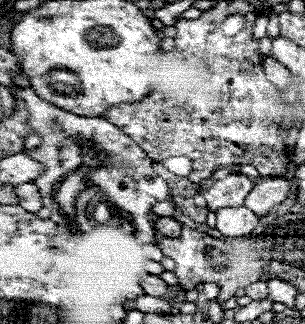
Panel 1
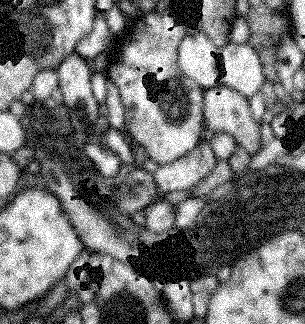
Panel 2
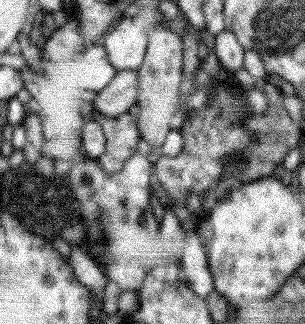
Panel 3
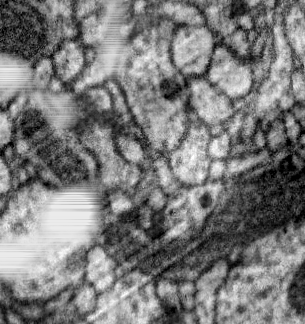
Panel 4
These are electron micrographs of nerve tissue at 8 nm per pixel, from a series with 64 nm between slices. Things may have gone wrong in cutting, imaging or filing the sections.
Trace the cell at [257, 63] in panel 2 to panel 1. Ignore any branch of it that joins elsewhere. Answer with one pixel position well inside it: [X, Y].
[235, 222]

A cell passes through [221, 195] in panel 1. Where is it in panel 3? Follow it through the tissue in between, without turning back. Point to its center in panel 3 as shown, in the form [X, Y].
[119, 96]

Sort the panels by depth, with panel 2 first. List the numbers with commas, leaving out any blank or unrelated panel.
2, 4, 3, 1

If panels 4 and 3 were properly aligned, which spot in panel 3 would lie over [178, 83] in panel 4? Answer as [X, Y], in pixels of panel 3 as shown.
[136, 82]

